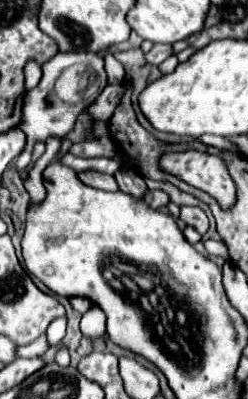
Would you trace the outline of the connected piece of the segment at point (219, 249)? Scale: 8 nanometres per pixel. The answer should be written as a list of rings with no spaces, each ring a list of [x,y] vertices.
[[[209,239],[202,242],[205,245],[205,249],[209,255],[220,256],[225,259],[225,263],[226,263],[226,259],[230,261],[227,248],[222,241]]]

